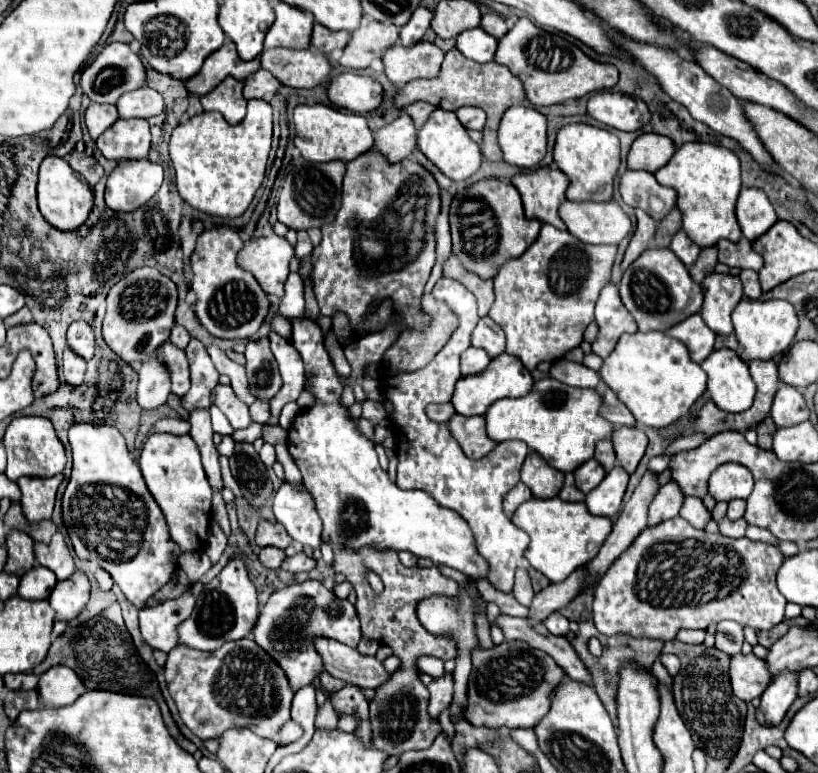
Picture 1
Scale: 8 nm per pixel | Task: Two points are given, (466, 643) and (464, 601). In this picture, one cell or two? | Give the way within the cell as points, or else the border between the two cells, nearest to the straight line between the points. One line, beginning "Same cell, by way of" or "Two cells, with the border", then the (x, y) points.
Same cell, by way of (468, 622)

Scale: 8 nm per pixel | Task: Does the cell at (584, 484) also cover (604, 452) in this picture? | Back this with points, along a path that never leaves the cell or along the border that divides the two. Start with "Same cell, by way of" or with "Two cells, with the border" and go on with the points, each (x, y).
Two cells, with the border (594, 459), (597, 460), (597, 462), (599, 462), (599, 464), (601, 464), (601, 466), (603, 466), (603, 468), (605, 468), (607, 472)

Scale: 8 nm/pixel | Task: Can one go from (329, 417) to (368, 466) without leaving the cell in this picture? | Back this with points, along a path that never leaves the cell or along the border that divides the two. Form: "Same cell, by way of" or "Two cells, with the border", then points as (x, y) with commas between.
Same cell, by way of (339, 449)

